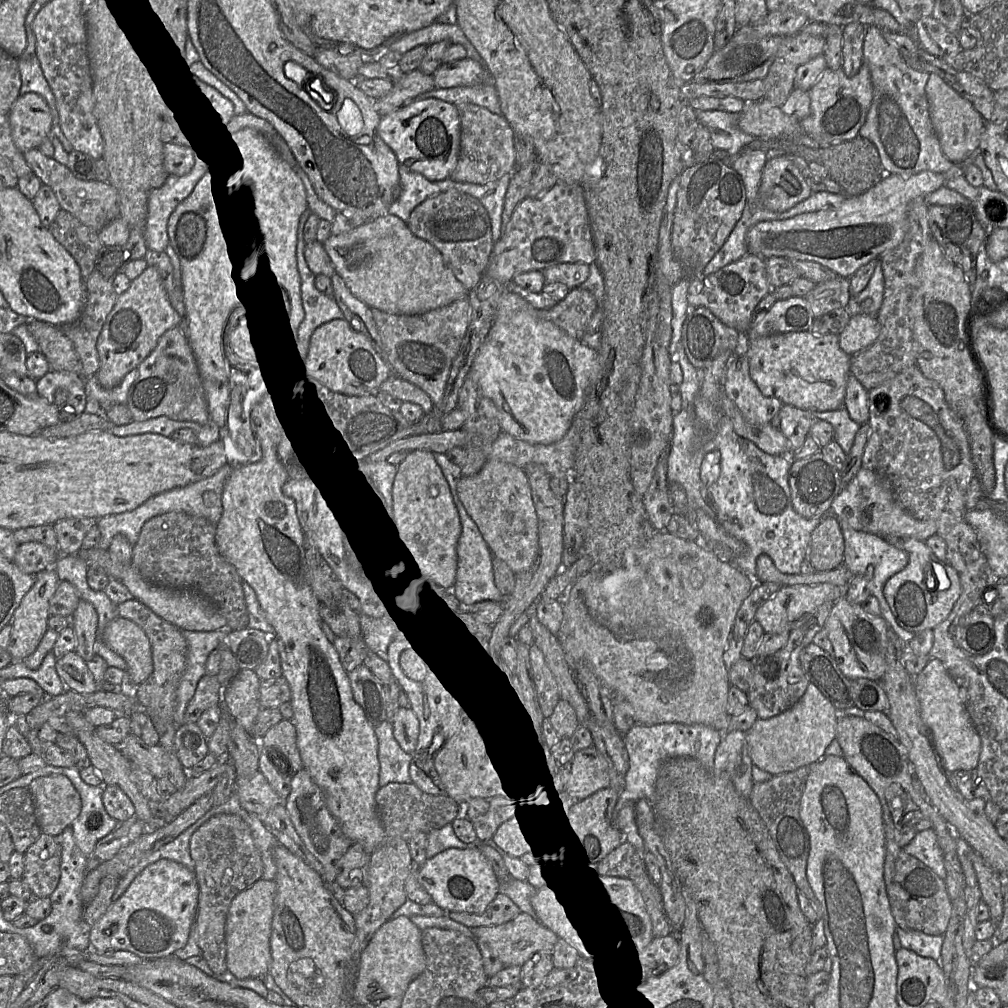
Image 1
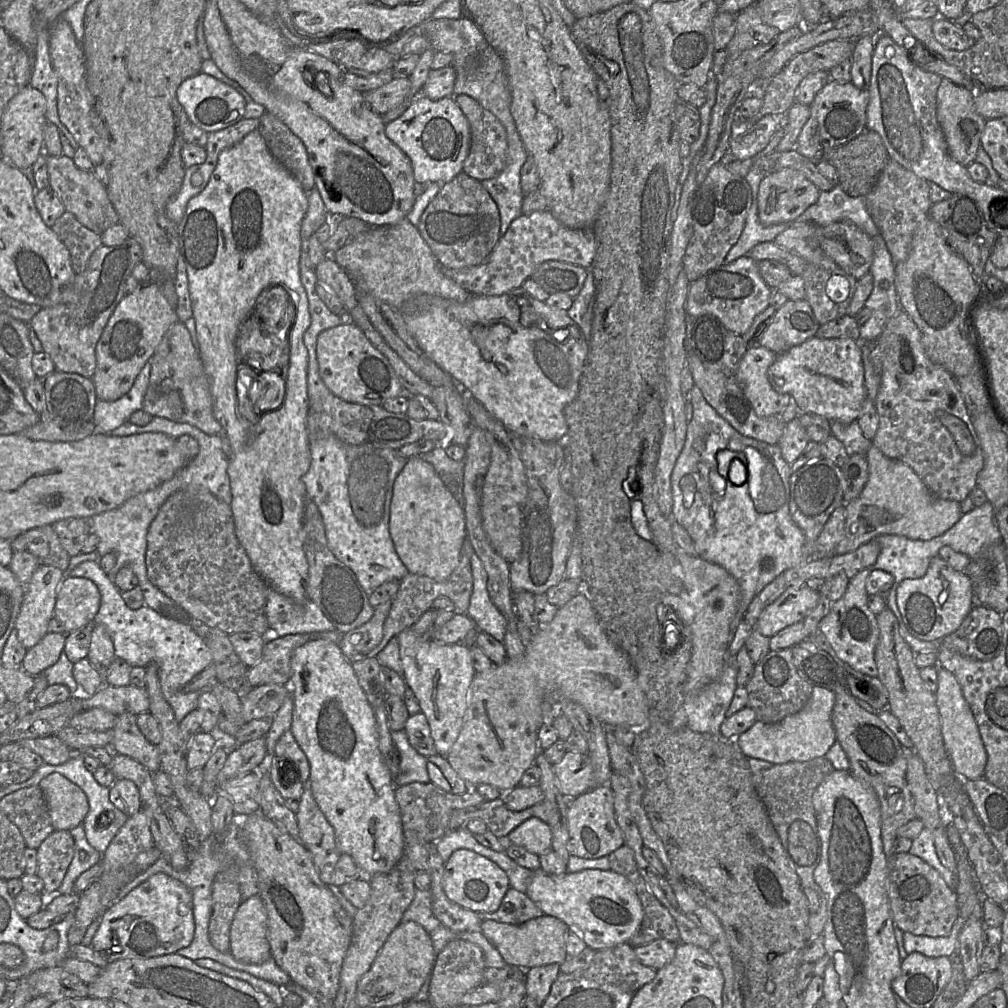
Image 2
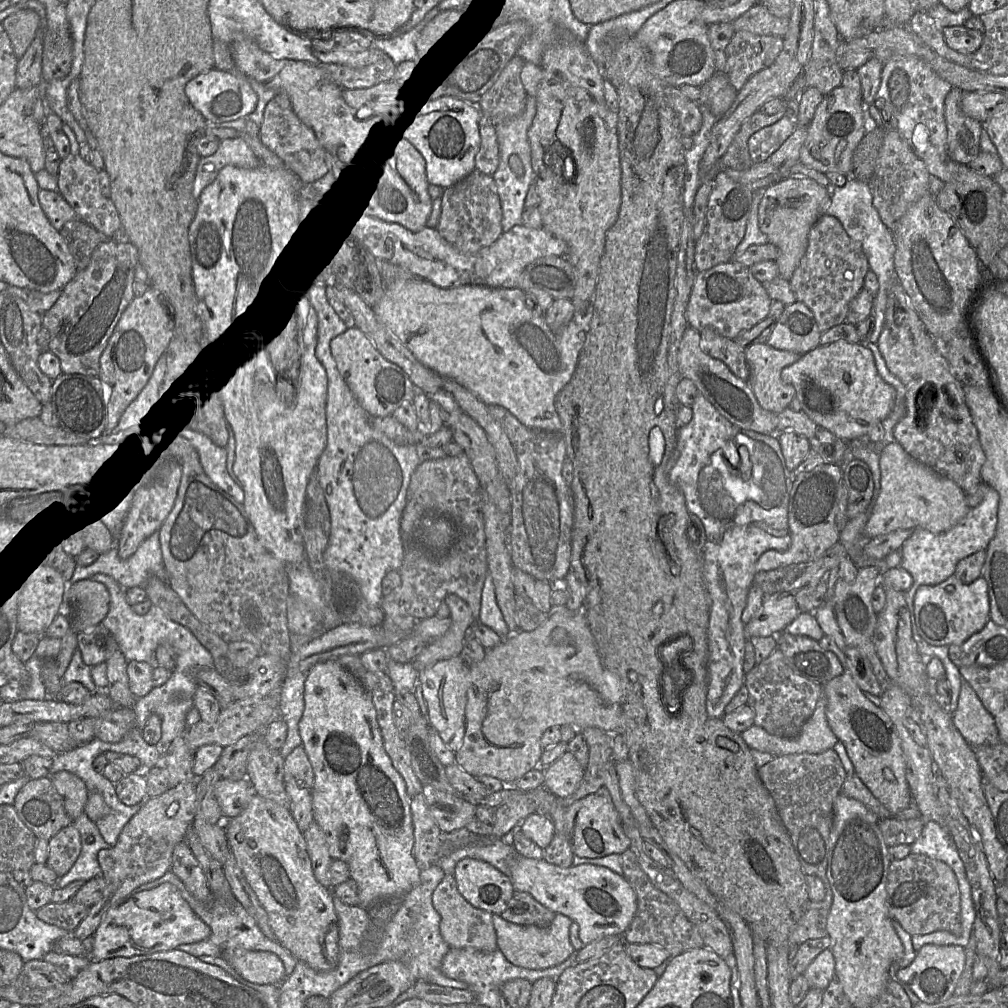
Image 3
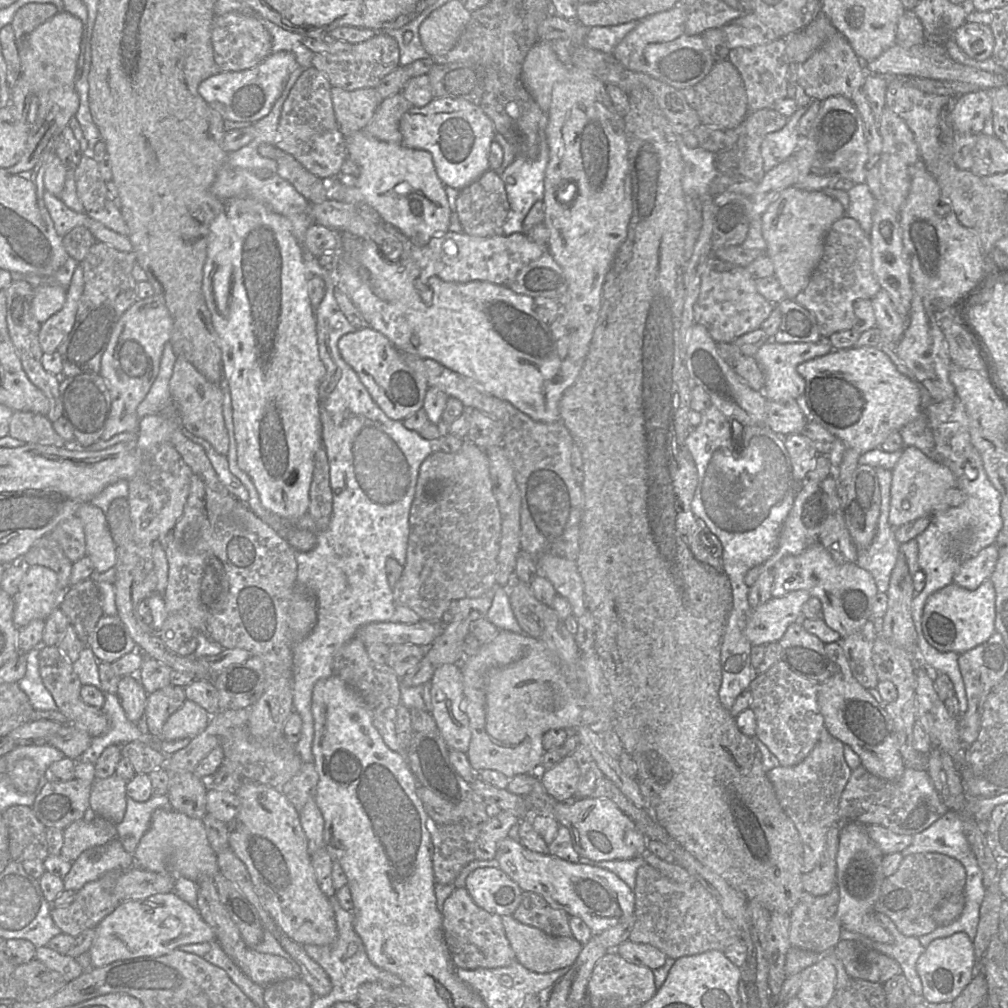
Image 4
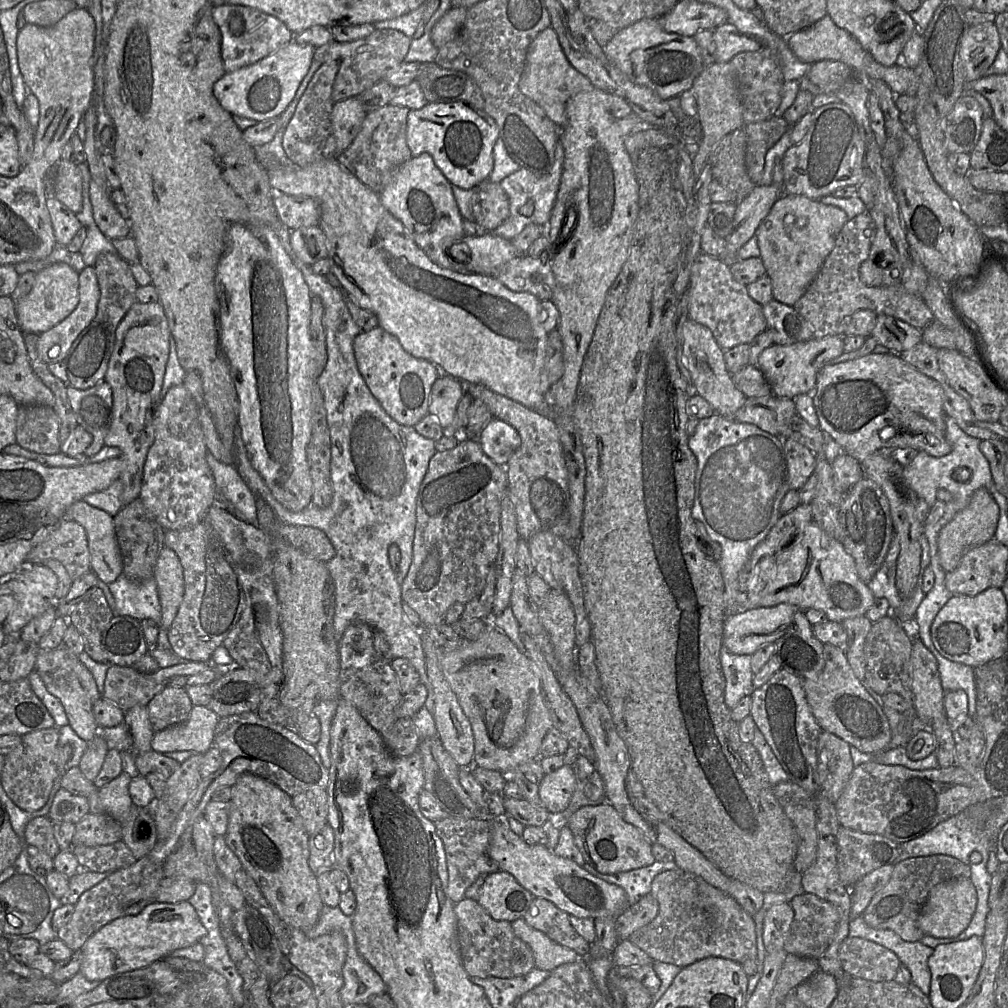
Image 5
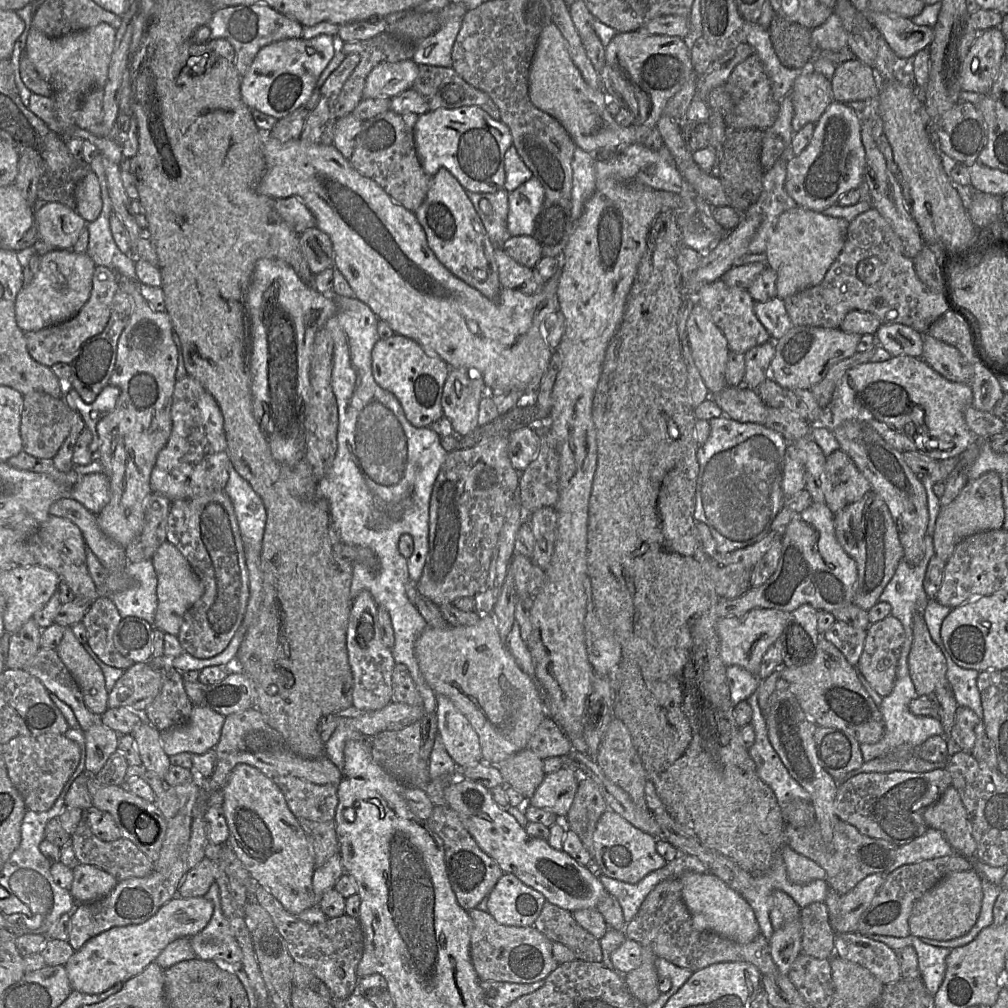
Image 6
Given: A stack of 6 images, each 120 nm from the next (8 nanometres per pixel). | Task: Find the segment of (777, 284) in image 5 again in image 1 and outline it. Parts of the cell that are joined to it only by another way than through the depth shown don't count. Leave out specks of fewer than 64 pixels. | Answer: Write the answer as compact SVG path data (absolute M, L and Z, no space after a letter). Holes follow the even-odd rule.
M788 155L769 157L763 168L758 197L763 207L770 211L789 210L813 193Z

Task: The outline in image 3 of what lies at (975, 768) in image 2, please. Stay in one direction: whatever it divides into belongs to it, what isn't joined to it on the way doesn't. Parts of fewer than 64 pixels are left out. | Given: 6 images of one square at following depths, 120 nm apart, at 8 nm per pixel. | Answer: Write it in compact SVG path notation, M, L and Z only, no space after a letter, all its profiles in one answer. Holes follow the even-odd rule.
M963 678L957 708L952 712L952 720L971 747L1000 742L994 718Z

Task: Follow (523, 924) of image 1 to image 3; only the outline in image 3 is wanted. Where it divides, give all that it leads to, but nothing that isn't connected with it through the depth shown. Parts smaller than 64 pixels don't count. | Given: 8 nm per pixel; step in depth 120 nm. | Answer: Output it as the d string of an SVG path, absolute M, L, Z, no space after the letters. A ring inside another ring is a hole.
M492 914L492 917L498 949L515 966L528 969L546 969L561 964L575 951L569 937L572 920L563 914L556 914L547 927L518 925L496 914Z

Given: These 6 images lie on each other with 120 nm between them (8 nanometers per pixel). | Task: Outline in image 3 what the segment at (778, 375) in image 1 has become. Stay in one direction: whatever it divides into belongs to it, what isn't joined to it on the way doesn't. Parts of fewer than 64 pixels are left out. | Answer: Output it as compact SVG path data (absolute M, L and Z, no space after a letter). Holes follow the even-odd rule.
M839 340L819 345L801 355L795 363L783 368L781 379L795 388L795 397L800 401L801 409L818 427L829 430L845 442L867 439L872 427L887 418L896 401L895 389L879 375L872 351L862 343Z

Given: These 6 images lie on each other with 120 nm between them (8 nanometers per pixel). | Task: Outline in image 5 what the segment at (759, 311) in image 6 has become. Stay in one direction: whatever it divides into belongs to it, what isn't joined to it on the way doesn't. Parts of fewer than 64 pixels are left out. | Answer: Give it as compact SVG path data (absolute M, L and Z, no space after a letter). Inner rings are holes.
M772 299L762 305L762 308L774 344L788 345L814 337L810 325L793 306Z

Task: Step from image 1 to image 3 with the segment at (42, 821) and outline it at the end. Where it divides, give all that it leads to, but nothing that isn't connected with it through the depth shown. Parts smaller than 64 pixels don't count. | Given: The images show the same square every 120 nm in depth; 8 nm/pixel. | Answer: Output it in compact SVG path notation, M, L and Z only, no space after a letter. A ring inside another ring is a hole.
M60 771L51 776L51 781L63 799L69 818L75 821L84 811L88 800L88 789L77 775Z

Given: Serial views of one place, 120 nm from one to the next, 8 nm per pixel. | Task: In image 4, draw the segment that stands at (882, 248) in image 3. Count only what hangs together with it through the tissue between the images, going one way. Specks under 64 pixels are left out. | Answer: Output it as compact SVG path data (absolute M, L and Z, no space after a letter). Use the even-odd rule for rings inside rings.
M856 183L847 193L849 195L849 206L845 210L845 215L855 219L864 232L870 235L875 199L867 183Z

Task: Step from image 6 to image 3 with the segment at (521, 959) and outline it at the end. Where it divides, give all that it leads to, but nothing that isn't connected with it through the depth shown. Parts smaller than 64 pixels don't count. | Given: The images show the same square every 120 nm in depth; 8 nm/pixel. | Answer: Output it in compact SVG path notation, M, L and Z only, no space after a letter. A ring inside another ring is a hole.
M445 873L442 881L433 892L433 906L439 913L440 932L450 948L474 948L491 952L498 949L493 917L490 912L472 906L459 893L454 875Z

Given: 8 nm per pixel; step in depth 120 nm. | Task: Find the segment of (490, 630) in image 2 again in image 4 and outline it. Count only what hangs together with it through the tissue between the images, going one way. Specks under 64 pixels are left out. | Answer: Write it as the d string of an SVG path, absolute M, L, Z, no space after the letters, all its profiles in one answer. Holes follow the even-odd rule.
M495 585L493 589L492 604L485 618L498 628L499 631L526 635L526 632L520 627L513 614L508 588Z

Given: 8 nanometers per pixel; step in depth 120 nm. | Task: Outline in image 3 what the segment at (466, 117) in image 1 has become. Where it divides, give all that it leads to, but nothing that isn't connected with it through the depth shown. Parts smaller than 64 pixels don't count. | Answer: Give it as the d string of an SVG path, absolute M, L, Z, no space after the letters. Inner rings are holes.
M483 113L479 119L480 146L475 155L475 169L491 175L499 165L499 145L495 127Z

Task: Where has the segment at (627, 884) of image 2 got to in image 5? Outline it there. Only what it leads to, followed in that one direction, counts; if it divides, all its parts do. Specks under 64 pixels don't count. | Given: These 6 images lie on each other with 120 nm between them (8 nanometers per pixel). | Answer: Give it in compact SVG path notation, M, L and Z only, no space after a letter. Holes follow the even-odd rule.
M493 817L489 853L499 870L510 873L535 897L554 903L559 909L580 918L616 917L627 908L623 888L606 882L571 859L556 855L542 844L529 844L515 834L505 817Z

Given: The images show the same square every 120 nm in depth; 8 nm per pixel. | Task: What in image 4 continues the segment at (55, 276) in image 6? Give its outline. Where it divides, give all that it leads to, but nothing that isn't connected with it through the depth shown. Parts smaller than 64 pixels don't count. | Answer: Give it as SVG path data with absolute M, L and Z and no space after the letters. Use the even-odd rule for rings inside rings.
M40 285L33 288L31 312L40 324L62 309L67 289L60 285Z

